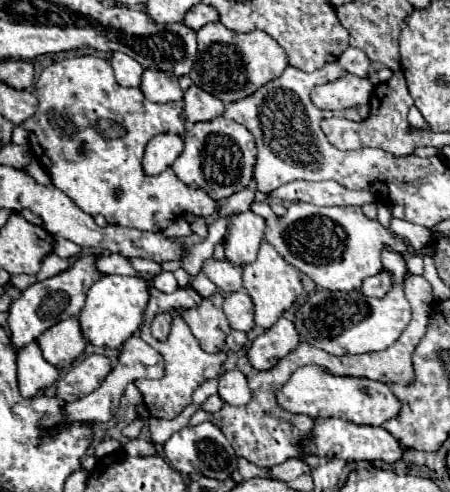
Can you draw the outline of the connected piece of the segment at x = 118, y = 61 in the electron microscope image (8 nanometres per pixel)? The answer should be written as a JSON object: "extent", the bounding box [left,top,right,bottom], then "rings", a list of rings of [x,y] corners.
{"extent":[111,52,143,86],"rings":[[[113,52],[111,66],[113,66],[115,78],[121,86],[139,86],[141,84],[143,66],[137,60],[133,60],[131,56],[127,56],[123,52]]]}

